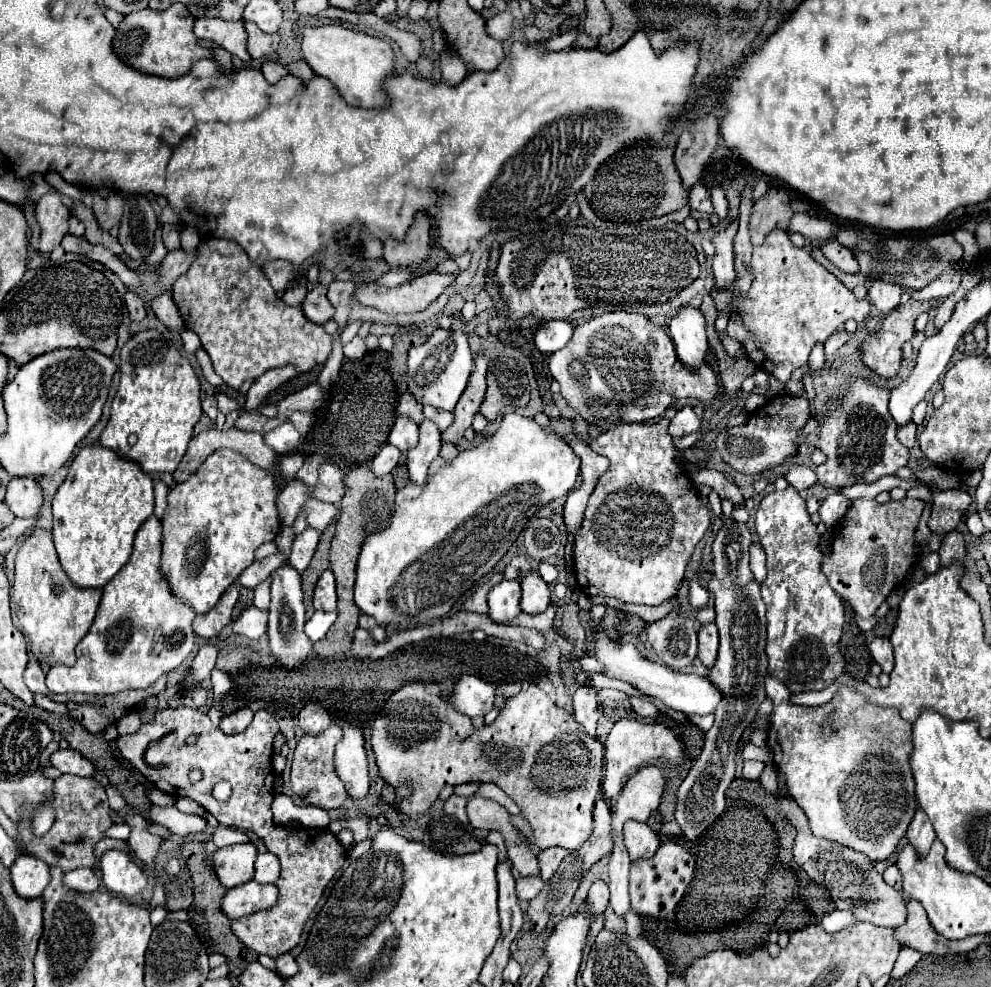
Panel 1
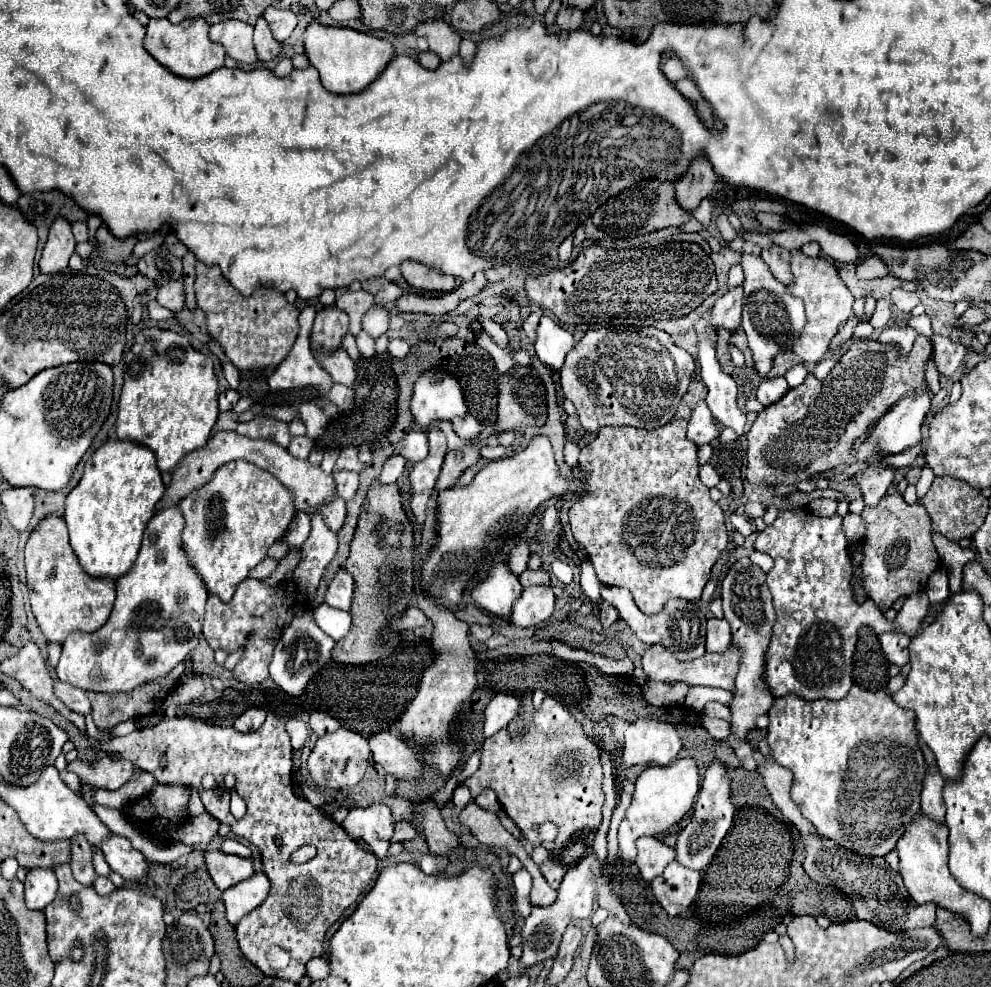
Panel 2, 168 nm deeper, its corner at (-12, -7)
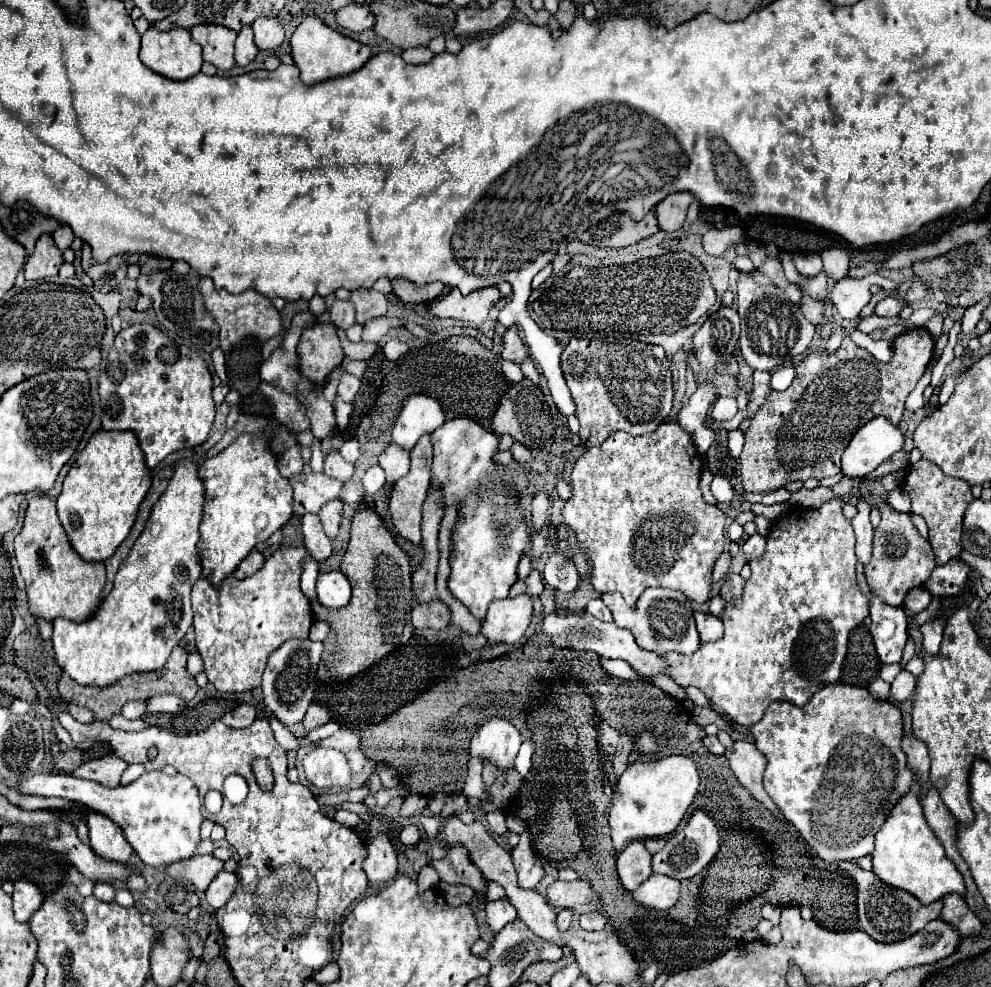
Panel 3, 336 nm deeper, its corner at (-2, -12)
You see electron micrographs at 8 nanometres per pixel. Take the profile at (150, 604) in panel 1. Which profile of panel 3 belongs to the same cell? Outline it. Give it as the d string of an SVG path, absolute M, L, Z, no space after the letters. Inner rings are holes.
M181 459L175 465L175 471L169 479L165 493L153 505L149 521L131 547L127 559L121 563L115 585L105 597L101 607L83 623L67 621L63 617L53 619L53 649L57 655L57 665L61 671L69 673L79 685L105 687L129 673L145 673L163 669L169 659L171 649L183 639L187 629L193 623L191 611L191 587L201 575L201 561L197 543L199 543L199 523L203 519L205 487L197 475L197 465L189 459Z

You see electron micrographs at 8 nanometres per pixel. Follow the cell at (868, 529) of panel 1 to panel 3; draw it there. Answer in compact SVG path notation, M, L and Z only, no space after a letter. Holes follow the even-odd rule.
M881 503L879 511L881 523L875 529L873 557L865 567L865 577L871 591L875 591L883 601L889 601L889 605L901 605L907 591L921 587L925 583L925 577L929 577L929 571L935 569L935 555L929 541L919 535L907 513L895 511L889 503Z

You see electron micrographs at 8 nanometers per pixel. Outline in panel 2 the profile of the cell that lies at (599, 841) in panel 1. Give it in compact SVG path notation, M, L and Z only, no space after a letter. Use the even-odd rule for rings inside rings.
M589 850L581 860L577 860L577 864L573 864L561 886L559 886L559 896L555 900L555 904L551 906L535 906L531 910L531 914L525 918L523 924L523 956L521 956L521 968L533 966L537 962L543 962L547 958L553 958L559 946L559 940L565 932L565 928L569 926L571 920L575 918L591 918L593 914L593 898L595 898L595 888L597 888L597 878L601 878L605 874L605 864L601 860L597 860L595 852Z

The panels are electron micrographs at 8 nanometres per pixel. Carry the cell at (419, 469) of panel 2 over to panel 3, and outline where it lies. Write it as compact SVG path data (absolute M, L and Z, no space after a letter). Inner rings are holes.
M423 435L411 451L411 471L395 483L391 499L389 499L389 513L391 513L391 521L393 521L395 529L401 533L403 539L407 539L409 543L415 543L415 545L421 543L421 505L423 505L423 501L427 497L427 489L429 489L431 461L433 461L431 437Z

